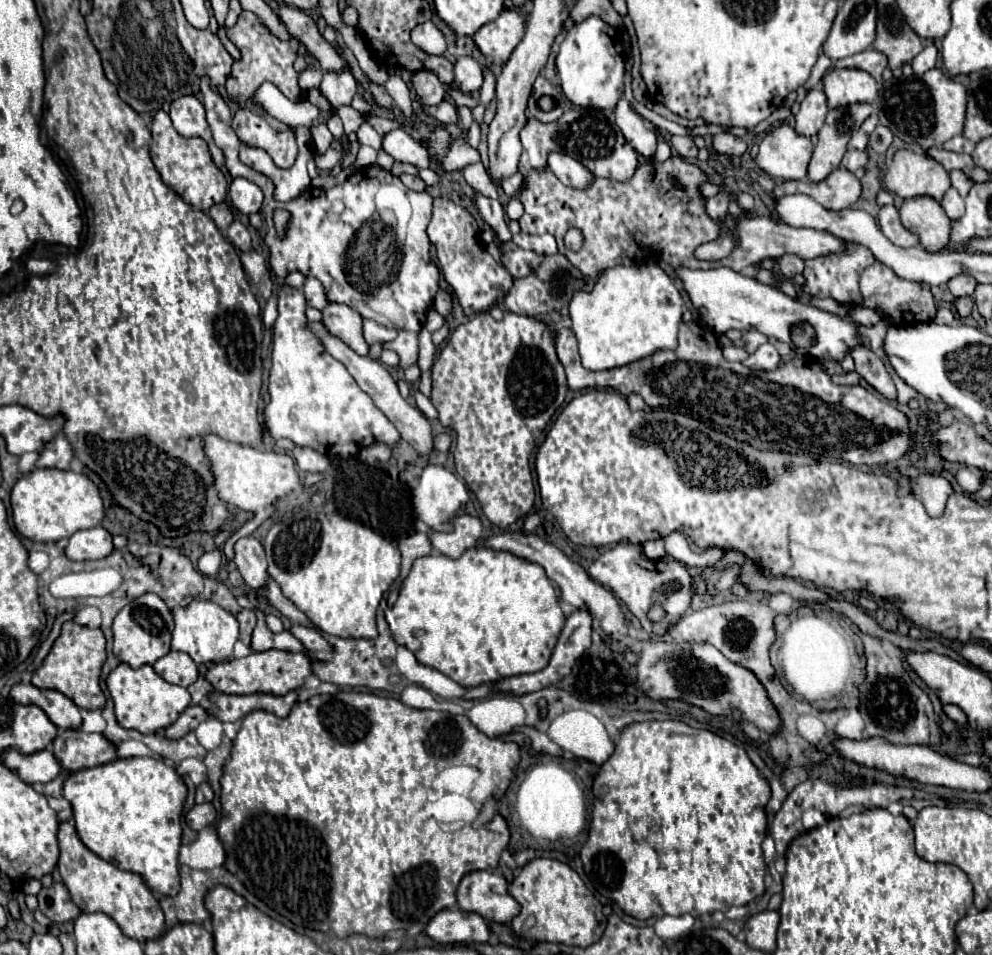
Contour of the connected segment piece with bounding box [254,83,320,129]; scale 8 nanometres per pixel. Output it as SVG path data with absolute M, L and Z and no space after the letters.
M264 83L258 87L254 101L266 109L266 113L280 123L286 123L288 127L312 127L312 123L318 119L320 109L312 105L310 101L298 101L292 103L286 99L278 87L272 83Z

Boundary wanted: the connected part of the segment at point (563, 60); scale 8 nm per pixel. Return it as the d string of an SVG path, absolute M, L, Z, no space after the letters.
M588 17L568 31L556 55L556 67L562 91L574 105L614 109L624 95L624 49L620 35L602 19Z

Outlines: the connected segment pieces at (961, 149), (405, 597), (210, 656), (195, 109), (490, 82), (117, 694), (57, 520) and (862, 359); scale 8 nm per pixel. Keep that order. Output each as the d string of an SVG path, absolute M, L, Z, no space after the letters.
M962 135L952 137L952 139L946 141L942 147L944 147L946 151L954 151L954 153L972 153L972 151L974 151L974 143L968 141L968 139L962 137Z
M488 547L466 549L458 559L440 553L416 559L400 585L397 599L389 595L387 603L384 613L394 641L410 649L420 665L438 669L466 689L544 669L564 627L564 613L544 569L508 551Z
M192 599L188 605L174 607L172 615L174 615L174 631L172 631L174 651L188 653L198 665L220 663L232 655L232 647L238 641L238 621L220 605L204 599Z
M186 95L184 99L176 99L170 105L170 119L174 129L182 135L182 137L202 137L208 147L210 147L210 155L212 161L216 163L216 167L224 167L224 153L216 151L210 127L206 123L206 113L204 113L204 105L200 103L200 99L196 95Z
M484 67L484 83L480 87L480 103L482 103L482 107L486 107L494 99L494 85L496 85L494 73Z
M120 663L108 675L106 685L114 699L118 723L126 729L136 729L140 733L154 733L154 731L166 729L190 705L190 693L184 687L172 685L166 679L162 679L150 665L132 669L128 663Z
M34 469L14 483L10 501L12 501L12 519L16 525L16 531L32 541L42 541L42 543L52 543L52 541L60 541L62 537L72 537L76 531L92 529L104 519L104 503L102 503L98 485L90 481L86 475L74 473L74 471Z
M856 347L852 349L852 357L856 361L856 373L866 379L878 393L882 393L886 399L896 399L896 387L890 379L890 373L884 367L884 361L872 353L868 347Z

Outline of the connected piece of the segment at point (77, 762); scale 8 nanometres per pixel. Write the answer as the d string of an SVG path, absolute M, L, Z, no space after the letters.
M78 729L60 731L52 743L52 753L62 769L78 771L118 759L116 745L108 743L100 733L82 733Z

